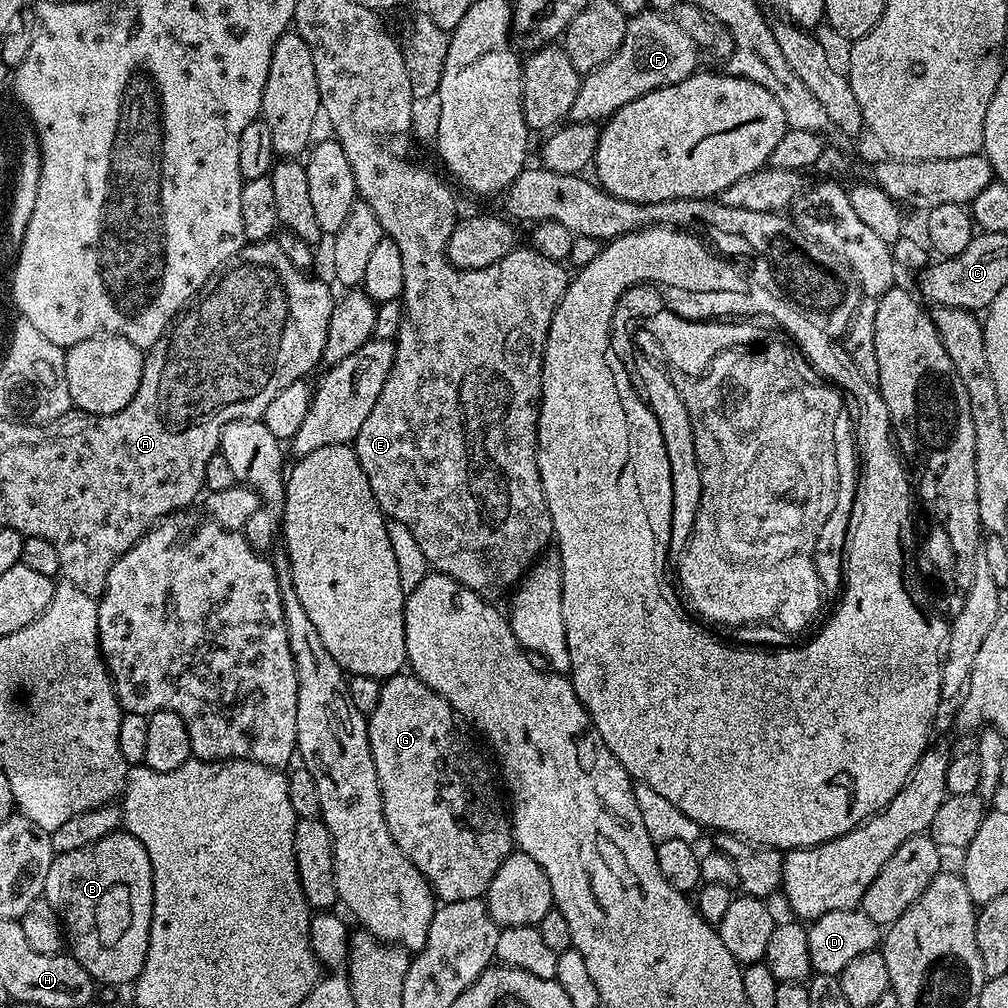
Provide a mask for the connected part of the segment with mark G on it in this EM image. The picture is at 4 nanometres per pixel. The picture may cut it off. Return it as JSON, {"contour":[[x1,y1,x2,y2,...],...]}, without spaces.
{"contour":[[411,674,390,676,381,683,380,689,382,698,378,698,378,710,367,717,367,722,386,826,390,826,390,834,394,842,398,842,402,854,406,854,428,879,437,901,449,904,479,900,514,850,512,821,505,801,504,804,500,801,501,789,498,784,496,789,483,754,464,737,461,721,446,698]]}

